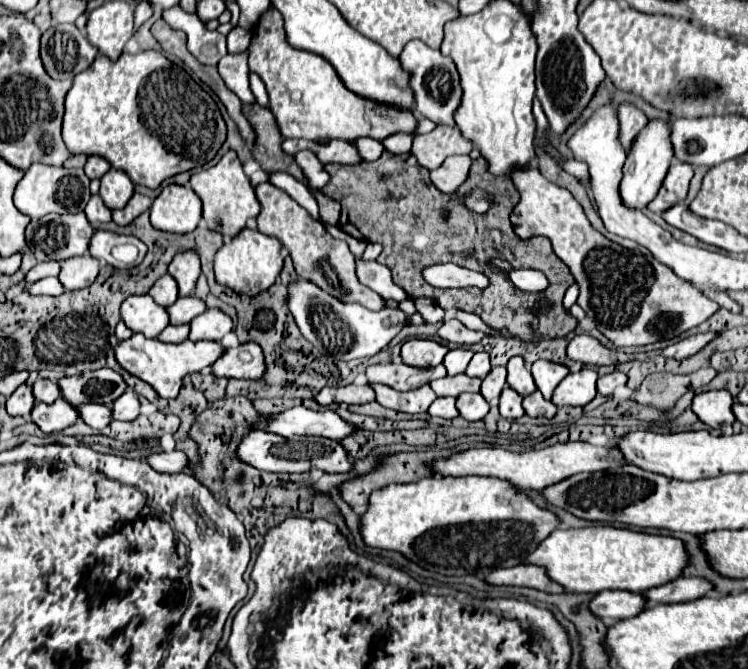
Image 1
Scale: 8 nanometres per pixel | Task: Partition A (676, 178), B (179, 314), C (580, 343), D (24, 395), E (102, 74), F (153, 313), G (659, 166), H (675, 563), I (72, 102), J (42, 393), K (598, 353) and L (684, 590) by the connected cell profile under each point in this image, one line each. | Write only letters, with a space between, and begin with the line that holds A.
A
B
C K
D
E I
F
G
H
J
L

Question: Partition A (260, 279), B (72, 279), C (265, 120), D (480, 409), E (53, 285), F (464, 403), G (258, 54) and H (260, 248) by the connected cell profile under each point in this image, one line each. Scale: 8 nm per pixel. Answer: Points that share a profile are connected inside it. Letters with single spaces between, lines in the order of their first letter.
A H
B
C
D F
E
G

